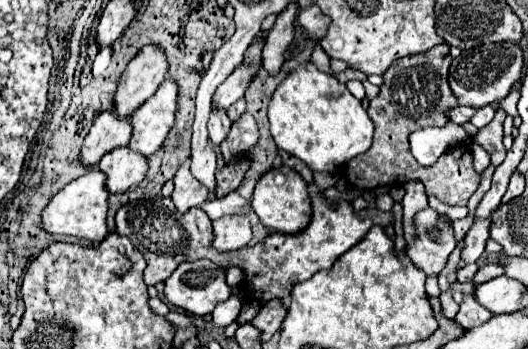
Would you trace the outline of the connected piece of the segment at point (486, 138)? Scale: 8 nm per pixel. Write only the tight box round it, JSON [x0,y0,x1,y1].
[474,113,506,165]

